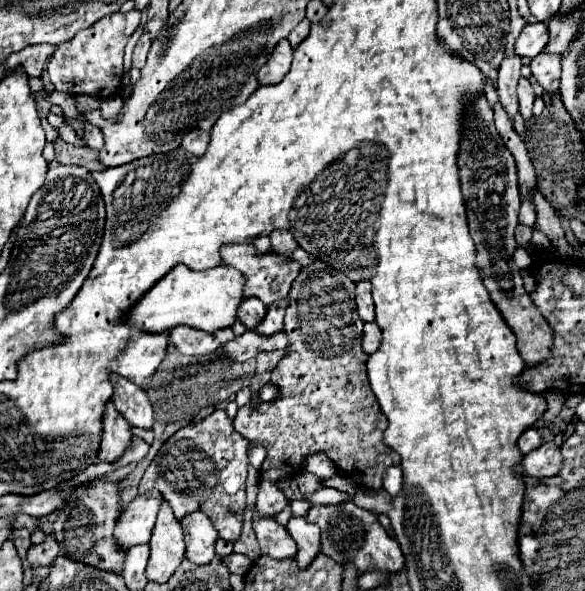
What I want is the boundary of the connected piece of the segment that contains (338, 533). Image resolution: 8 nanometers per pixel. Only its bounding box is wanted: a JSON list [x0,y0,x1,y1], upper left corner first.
[305,503,405,575]

